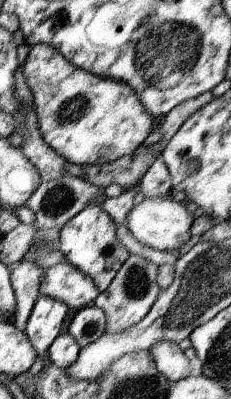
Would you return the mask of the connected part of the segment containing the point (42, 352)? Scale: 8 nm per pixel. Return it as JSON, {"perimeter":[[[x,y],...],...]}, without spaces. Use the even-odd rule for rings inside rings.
{"perimeter":[[[39,296],[32,307],[32,313],[30,313],[25,327],[28,341],[37,353],[36,361],[27,371],[30,375],[36,375],[44,369],[44,359],[49,357],[49,347],[62,333],[62,325],[68,315],[68,309],[66,303],[44,296]]]}

